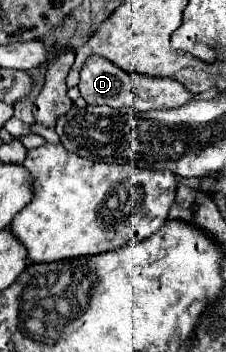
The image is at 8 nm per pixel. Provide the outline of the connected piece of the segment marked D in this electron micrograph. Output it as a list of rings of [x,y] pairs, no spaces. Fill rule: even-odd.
[[[91,55],[83,69],[81,69],[81,81],[79,81],[79,93],[89,105],[109,105],[115,109],[121,107],[135,107],[139,111],[149,109],[173,109],[185,105],[193,95],[185,91],[185,87],[179,87],[177,81],[171,79],[159,79],[159,77],[135,77],[127,71],[121,71],[107,59],[99,55]]]

